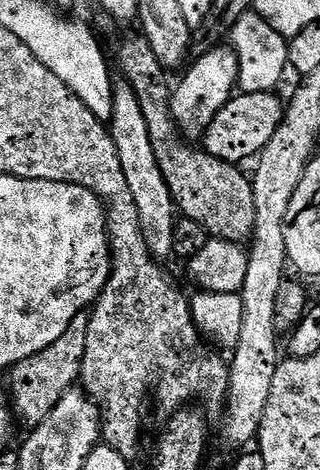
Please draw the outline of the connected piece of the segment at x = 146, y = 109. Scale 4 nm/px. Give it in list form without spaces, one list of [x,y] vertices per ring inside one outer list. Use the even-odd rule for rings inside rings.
[[[135,35],[124,38],[118,45],[118,65],[126,76],[123,77],[125,84],[134,88],[140,111],[148,123],[148,135],[152,139],[156,163],[168,183],[181,216],[183,213],[188,220],[207,229],[211,238],[245,242],[253,234],[256,219],[256,199],[251,178],[247,174],[245,177],[237,164],[216,159],[205,151],[193,153],[188,146],[182,145],[183,138],[176,128],[174,114],[170,112],[172,89],[166,86],[167,74],[146,37]]]

